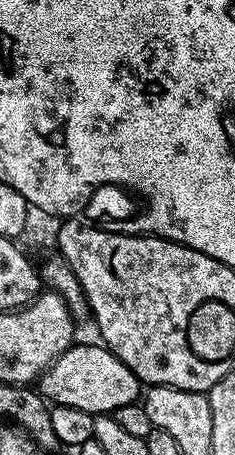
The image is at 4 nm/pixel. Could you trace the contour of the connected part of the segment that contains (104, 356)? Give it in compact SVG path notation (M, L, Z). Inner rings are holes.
M78 342L76 345L68 347L41 375L39 390L46 400L50 404L59 407L83 409L91 416L107 415L118 411L123 405L131 405L138 402L139 396L143 391L143 384L140 379L135 377L135 373L131 373L131 369L127 369L127 365L123 365L123 361L119 361L119 357L112 355L108 347L98 345L96 342L94 342L95 344L80 343Z

